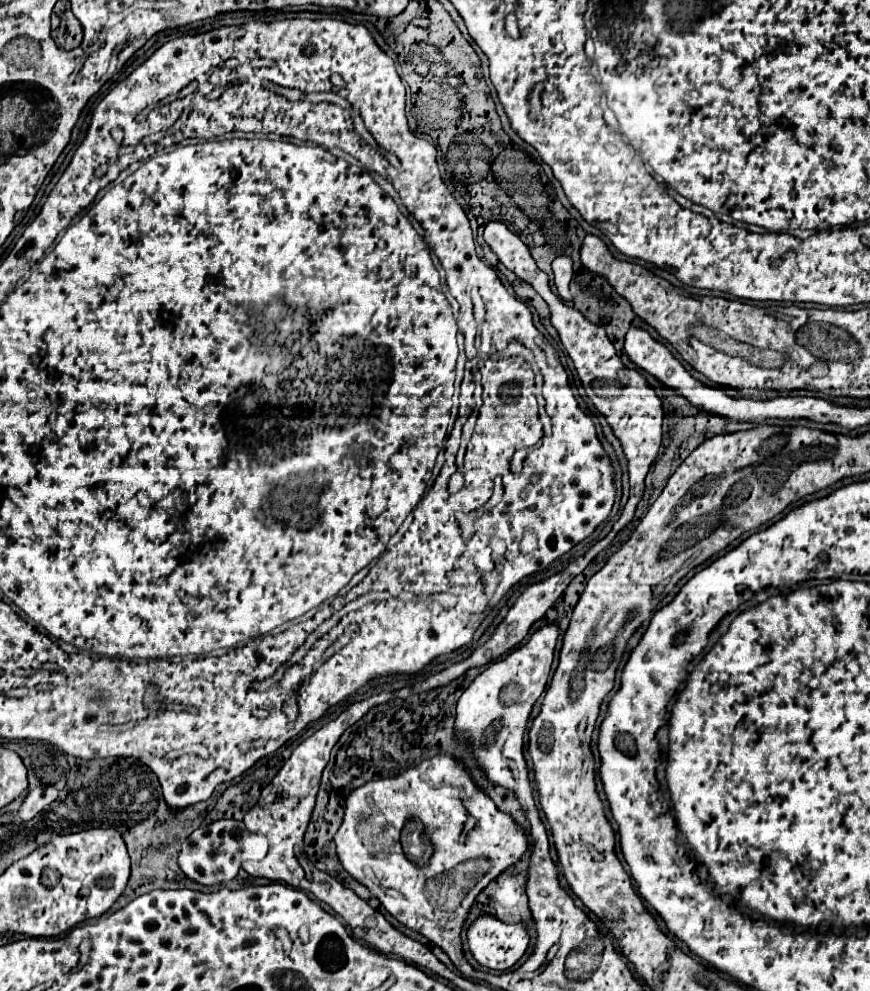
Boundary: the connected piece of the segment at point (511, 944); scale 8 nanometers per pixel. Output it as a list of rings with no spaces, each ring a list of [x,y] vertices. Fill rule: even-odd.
[[[480,915],[466,931],[472,957],[496,971],[510,969],[526,951],[528,935],[524,925],[508,925],[492,915]]]

